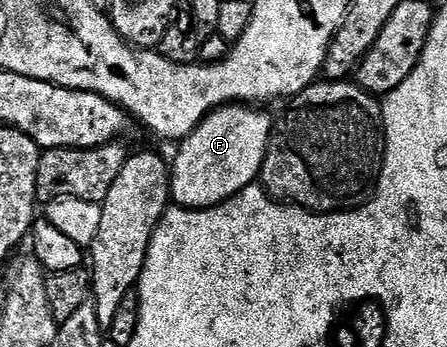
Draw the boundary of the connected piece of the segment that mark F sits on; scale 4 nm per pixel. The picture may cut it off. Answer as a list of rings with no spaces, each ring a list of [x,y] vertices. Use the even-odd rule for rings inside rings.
[[[242,103],[223,105],[211,111],[198,128],[179,144],[175,159],[170,167],[170,195],[177,206],[186,209],[212,209],[233,195],[240,193],[248,185],[255,184],[264,168],[265,155],[274,135],[274,121],[271,117],[258,111],[256,107]]]

